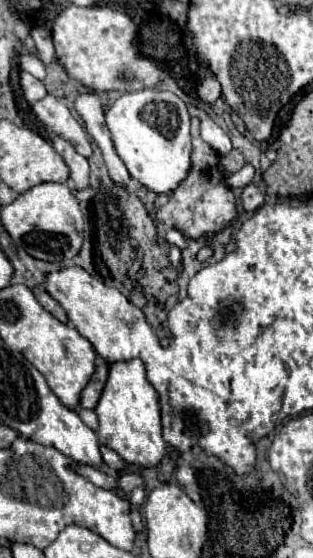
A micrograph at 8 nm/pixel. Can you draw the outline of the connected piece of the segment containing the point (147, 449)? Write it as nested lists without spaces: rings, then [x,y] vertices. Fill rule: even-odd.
[[[142,360],[112,362],[108,366],[108,380],[98,400],[98,440],[118,452],[126,462],[140,466],[154,466],[166,452],[160,426],[160,400],[154,386],[146,380],[146,366]]]

